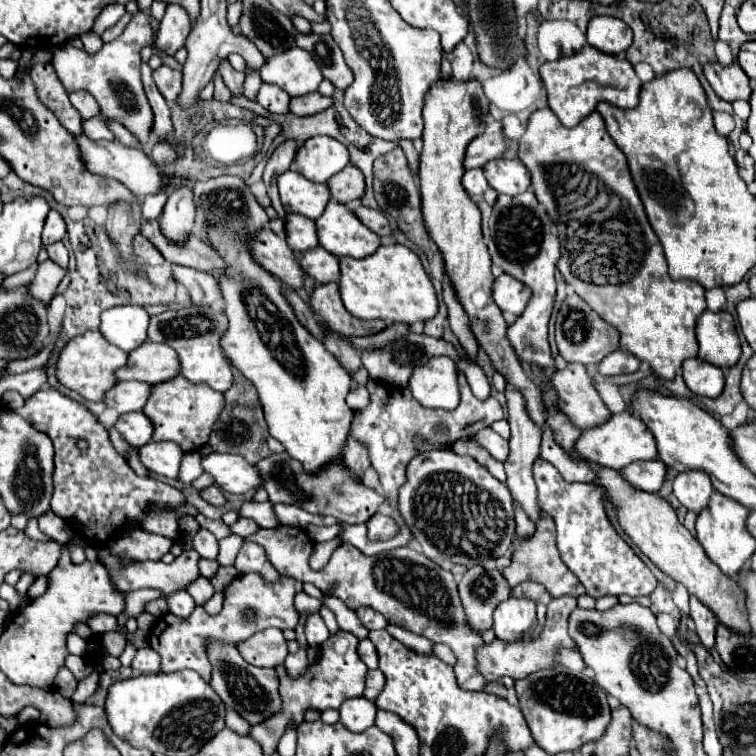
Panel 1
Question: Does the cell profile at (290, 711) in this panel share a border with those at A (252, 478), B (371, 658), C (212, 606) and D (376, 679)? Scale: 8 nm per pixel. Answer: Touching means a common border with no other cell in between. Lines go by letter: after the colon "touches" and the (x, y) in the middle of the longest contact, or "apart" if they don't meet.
A: apart
B: touches (359, 656)
C: apart
D: touches (364, 682)

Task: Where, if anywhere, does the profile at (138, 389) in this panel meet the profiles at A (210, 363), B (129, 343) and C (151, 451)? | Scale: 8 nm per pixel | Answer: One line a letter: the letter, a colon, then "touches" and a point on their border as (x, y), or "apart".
A: apart
B: apart
C: apart

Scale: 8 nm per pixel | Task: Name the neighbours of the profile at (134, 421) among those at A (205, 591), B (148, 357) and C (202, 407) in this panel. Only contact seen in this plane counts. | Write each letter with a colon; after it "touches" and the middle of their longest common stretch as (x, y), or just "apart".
A: apart
B: apart
C: touches (151, 422)

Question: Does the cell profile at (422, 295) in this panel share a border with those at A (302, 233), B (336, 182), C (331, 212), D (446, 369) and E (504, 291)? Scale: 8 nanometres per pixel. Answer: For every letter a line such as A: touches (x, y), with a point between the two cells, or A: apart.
A: apart
B: apart
C: touches (363, 257)
D: apart
E: apart

